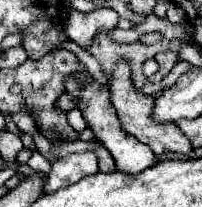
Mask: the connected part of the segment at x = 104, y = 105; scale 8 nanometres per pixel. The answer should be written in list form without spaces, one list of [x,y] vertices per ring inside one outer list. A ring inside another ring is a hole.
[[[68,79],[68,91],[66,91],[70,97],[76,97],[78,99],[78,109],[82,111],[82,117],[86,119],[86,125],[88,129],[94,131],[94,137],[108,149],[108,153],[112,155],[114,163],[116,163],[116,169],[120,173],[126,173],[126,175],[136,175],[148,167],[152,167],[156,163],[156,155],[154,151],[140,143],[138,139],[132,139],[132,135],[128,135],[122,127],[120,127],[120,119],[118,119],[118,113],[112,105],[112,99],[110,99],[110,91],[100,85],[96,79],[92,79],[92,83],[88,83],[88,87],[76,87],[76,83],[72,83],[72,79]]]

